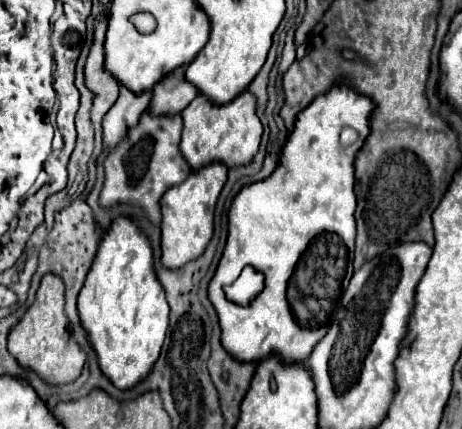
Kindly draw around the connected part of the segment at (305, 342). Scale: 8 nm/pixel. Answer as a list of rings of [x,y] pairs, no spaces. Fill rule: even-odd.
[[[336,84],[334,88],[330,88],[330,92],[314,98],[314,102],[310,102],[310,106],[306,106],[306,110],[298,114],[294,130],[288,136],[286,144],[282,146],[282,154],[276,170],[262,182],[248,184],[236,194],[228,212],[228,242],[226,242],[222,260],[218,264],[218,270],[210,280],[210,288],[208,288],[210,302],[218,312],[218,320],[222,328],[222,346],[226,346],[230,354],[238,354],[238,358],[254,358],[254,360],[266,358],[270,354],[280,354],[286,362],[298,362],[308,358],[310,350],[326,334],[326,326],[304,328],[296,322],[294,314],[290,312],[290,306],[286,306],[286,282],[294,272],[294,262],[298,262],[298,254],[302,254],[310,238],[314,238],[314,234],[320,234],[322,230],[334,230],[346,242],[346,246],[354,250],[354,236],[356,236],[354,160],[366,136],[370,134],[370,114],[374,112],[374,108],[376,108],[374,102],[358,94],[352,86]],[[346,126],[358,132],[358,140],[350,146],[340,144],[340,132]],[[248,264],[264,274],[264,288],[256,296],[256,300],[252,300],[248,306],[240,306],[226,300],[222,288],[226,284],[232,284],[240,276],[242,268]]]

